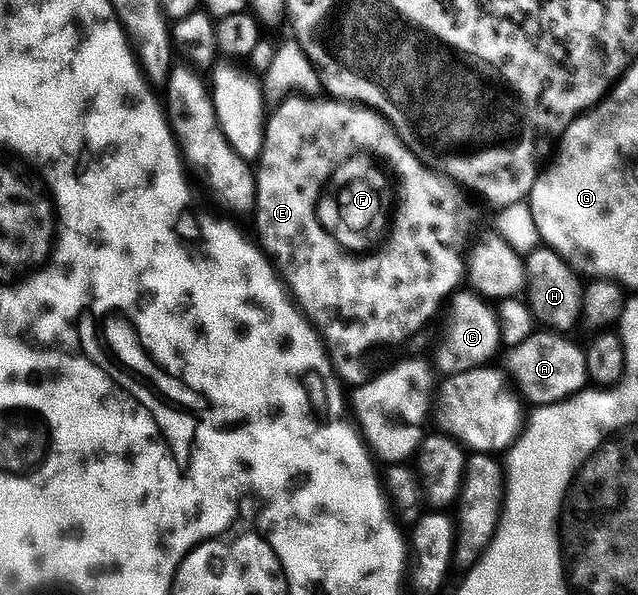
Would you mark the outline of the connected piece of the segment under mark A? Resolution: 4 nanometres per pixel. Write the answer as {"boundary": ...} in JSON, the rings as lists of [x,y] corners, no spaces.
{"boundary":[[[542,328],[520,340],[520,344],[509,347],[505,353],[505,373],[512,379],[517,393],[527,403],[558,402],[561,398],[579,393],[587,385],[586,351],[582,346],[578,347],[565,333]]]}

